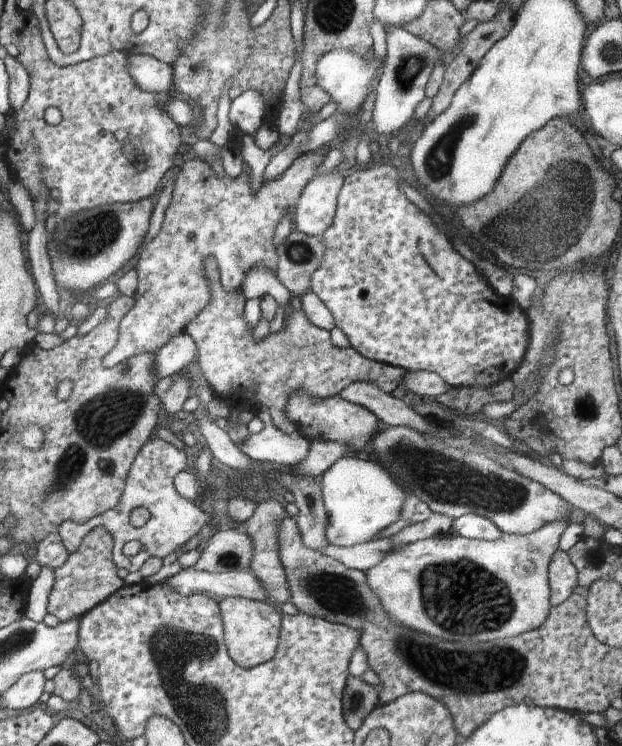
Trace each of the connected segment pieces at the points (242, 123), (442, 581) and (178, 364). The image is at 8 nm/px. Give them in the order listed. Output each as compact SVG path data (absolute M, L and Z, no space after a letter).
M244 91L231 99L228 119L230 124L240 129L244 135L253 136L260 126L268 122L267 112L260 92Z
M566 520L564 522L550 522L550 524L544 524L537 531L524 536L514 533L503 533L498 540L492 541L467 539L466 537L452 536L451 534L418 540L418 542L406 544L402 550L396 550L396 552L390 551L390 554L386 554L376 566L369 568L366 571L367 582L370 584L370 588L378 594L378 598L380 598L388 618L398 622L398 624L402 624L402 626L406 626L406 628L410 628L410 630L420 632L420 634L434 636L434 638L450 642L462 642L464 644L482 644L504 638L514 638L514 636L542 626L546 618L548 618L548 613L552 608L550 604L551 590L548 580L548 567L552 556L554 556L558 549L560 536L562 536L562 532L566 530L566 525L568 524Z
M183 331L158 350L154 358L154 372L160 376L160 379L177 374L193 362L196 354L197 346L194 339Z

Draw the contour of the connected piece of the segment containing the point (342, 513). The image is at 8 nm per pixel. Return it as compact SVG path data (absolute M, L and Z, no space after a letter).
M355 454L342 456L336 460L323 475L320 476L320 492L324 501L324 510L328 516L328 528L326 528L326 540L329 544L339 547L351 547L362 544L378 535L384 528L402 518L402 504L408 494L395 480L394 476L378 463L373 457L369 460L357 458Z

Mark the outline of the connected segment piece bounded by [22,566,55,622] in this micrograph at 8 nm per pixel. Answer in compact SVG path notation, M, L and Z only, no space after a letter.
M46 566L42 567L39 576L32 581L28 596L22 606L24 616L42 622L42 617L48 612L49 596L54 581L53 570Z

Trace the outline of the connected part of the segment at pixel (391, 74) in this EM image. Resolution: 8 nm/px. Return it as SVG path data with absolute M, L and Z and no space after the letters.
M398 26L386 28L386 40L387 54L381 67L380 80L376 90L373 90L376 98L368 127L380 135L392 136L410 127L416 106L425 98L425 88L434 66L445 60L446 52Z

